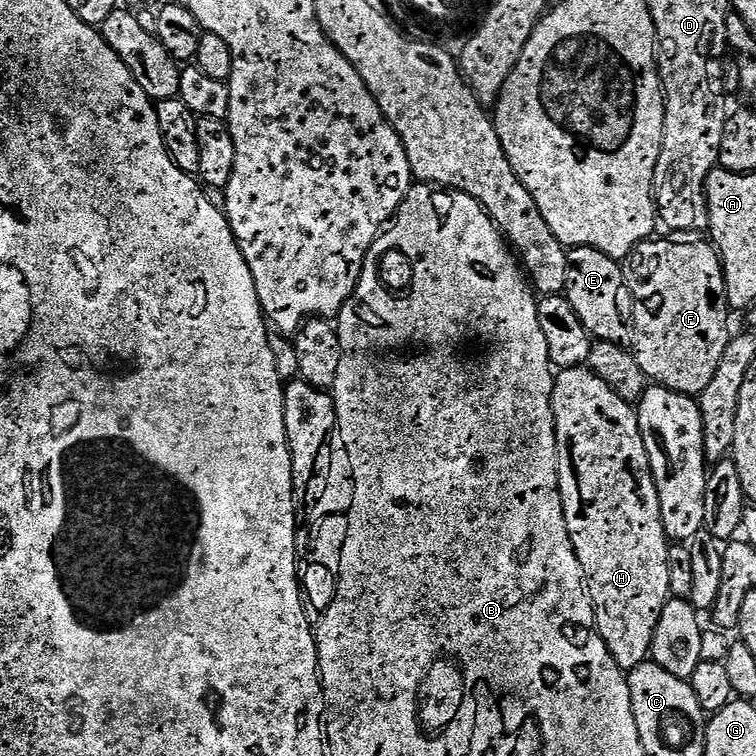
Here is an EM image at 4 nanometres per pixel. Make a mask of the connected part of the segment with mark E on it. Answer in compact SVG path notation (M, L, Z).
M573 247L568 253L566 286L563 290L589 337L615 344L624 344L630 336L625 321L624 324L620 321L620 288L622 292L626 284L625 273L620 273L620 267L617 261L598 250Z

